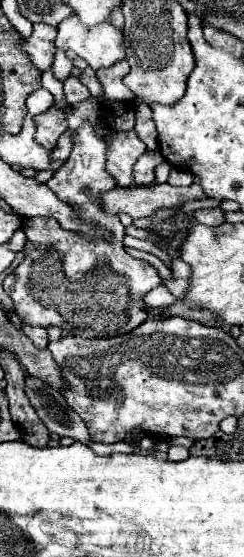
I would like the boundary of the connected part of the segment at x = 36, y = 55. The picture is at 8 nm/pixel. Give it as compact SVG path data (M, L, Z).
M34 24L34 30L28 38L24 38L22 48L30 56L30 62L40 70L48 70L52 60L54 60L54 38L56 38L56 28L48 24Z

